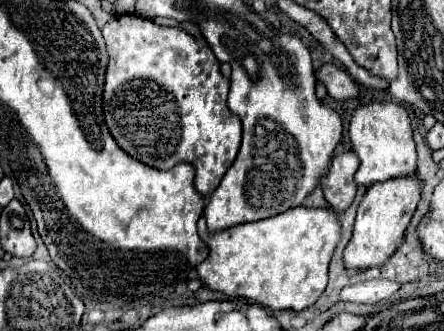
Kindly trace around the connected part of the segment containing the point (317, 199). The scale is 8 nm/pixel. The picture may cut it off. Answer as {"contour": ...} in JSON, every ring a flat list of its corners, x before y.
{"contour":[[315,189,315,191,307,197,305,205,307,205,307,207,323,207,323,209,329,209,329,207,331,207,331,205,325,201,325,197,323,197,323,191,321,191,321,189]]}

